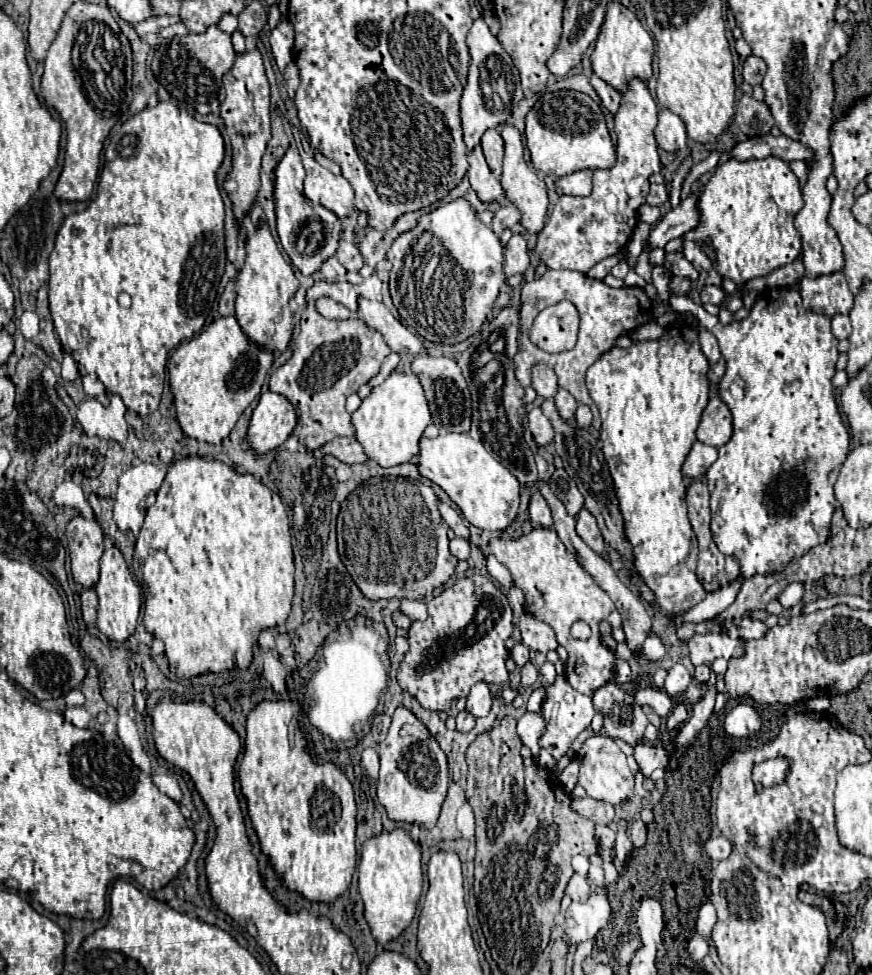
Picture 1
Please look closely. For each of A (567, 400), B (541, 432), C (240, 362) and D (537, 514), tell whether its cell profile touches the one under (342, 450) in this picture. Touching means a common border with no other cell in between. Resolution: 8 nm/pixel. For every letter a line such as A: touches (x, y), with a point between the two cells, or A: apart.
A: apart
B: apart
C: apart
D: apart

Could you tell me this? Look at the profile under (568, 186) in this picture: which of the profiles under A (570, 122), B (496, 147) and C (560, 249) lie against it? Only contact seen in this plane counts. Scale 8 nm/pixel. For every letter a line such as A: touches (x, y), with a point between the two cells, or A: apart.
A: touches (574, 171)
B: apart
C: touches (582, 196)

